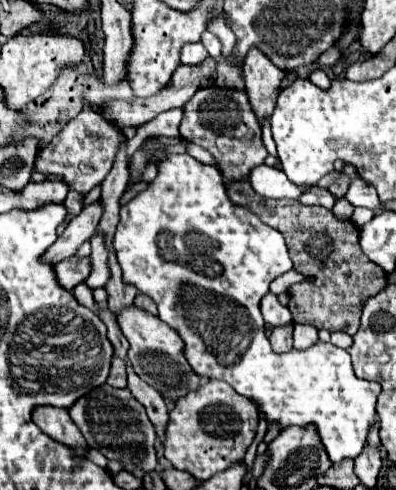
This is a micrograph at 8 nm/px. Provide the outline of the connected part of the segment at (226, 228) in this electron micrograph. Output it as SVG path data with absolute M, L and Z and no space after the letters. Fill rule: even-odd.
M148 144L148 156L150 158L168 158L164 162L160 162L158 166L158 176L152 180L152 184L140 192L138 196L134 196L128 204L124 204L120 208L120 222L118 222L118 228L114 232L114 240L112 240L112 246L116 250L116 258L118 258L118 264L122 268L122 280L124 284L132 284L136 286L142 294L150 296L158 309L158 318L164 320L170 328L174 328L180 338L186 342L186 346L190 346L190 358L194 362L194 370L196 374L200 374L202 378L216 378L216 380L224 380L228 382L238 394L254 400L256 404L262 406L268 422L278 422L282 428L286 426L304 426L304 424L314 424L318 428L318 434L326 446L326 452L330 456L332 462L340 462L344 458L356 458L364 446L366 446L366 438L368 438L368 432L370 432L370 426L376 424L378 420L378 414L376 414L376 400L380 396L380 384L378 382L370 382L370 380L360 380L354 376L354 370L350 366L350 356L346 354L346 350L342 348L336 348L334 344L324 344L324 342L316 342L312 348L308 350L294 350L294 352L286 352L286 354L276 354L272 352L270 348L270 340L266 336L266 330L264 330L264 320L260 316L260 300L262 296L268 294L268 286L274 278L278 278L280 274L288 272L292 268L292 260L288 256L288 248L286 248L286 242L284 242L284 236L266 226L260 218L256 218L256 214L252 214L250 210L246 208L238 208L234 206L228 196L226 196L226 184L220 176L220 172L214 168L214 166L208 166L208 164L202 164L198 160L194 160L190 154L170 154L170 156L162 156L162 150L164 146L160 144ZM198 260L198 270L192 268L192 264Z

